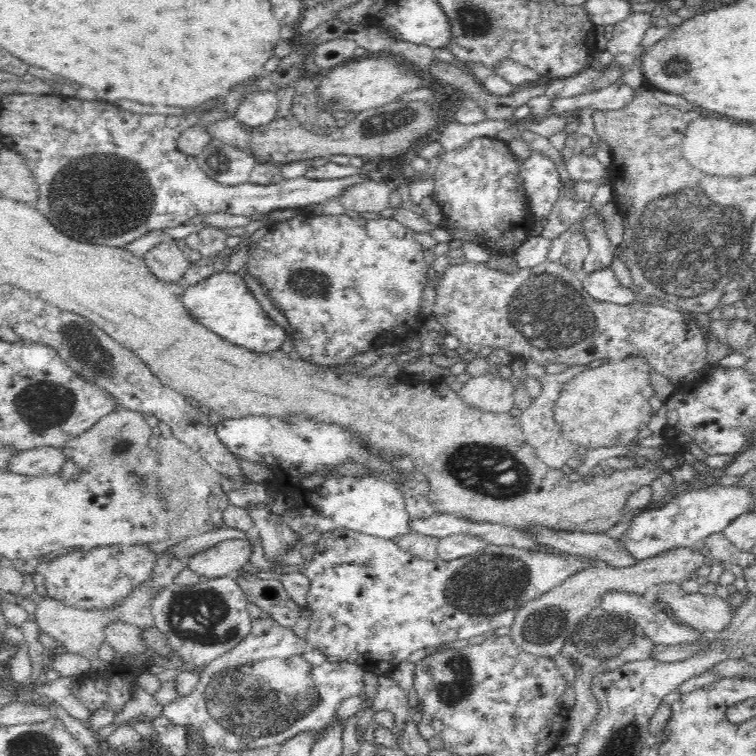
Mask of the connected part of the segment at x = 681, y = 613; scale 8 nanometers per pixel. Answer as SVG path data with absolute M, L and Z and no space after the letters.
M675 582L656 584L649 594L655 600L660 599L668 604L672 614L682 624L686 623L701 633L706 630L722 632L726 626L730 626L736 609L725 598L701 593L689 594L680 585Z

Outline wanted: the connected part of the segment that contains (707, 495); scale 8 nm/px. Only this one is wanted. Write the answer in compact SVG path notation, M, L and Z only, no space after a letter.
M712 485L702 489L693 489L674 497L663 507L638 511L627 532L616 540L634 558L641 561L648 557L660 556L668 550L694 547L698 541L712 534L723 533L722 530L735 518L750 512L752 508L754 508L752 488Z

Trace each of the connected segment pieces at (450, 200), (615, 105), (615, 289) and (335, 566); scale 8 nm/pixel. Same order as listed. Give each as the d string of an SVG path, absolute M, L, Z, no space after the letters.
M478 137L474 140L470 140L468 144L460 146L459 149L450 150L446 152L445 150L440 150L437 154L440 157L438 168L434 170L433 179L434 179L434 192L432 192L432 199L436 203L437 210L439 213L448 219L448 225L450 227L458 227L472 231L473 233L480 236L480 244L485 246L493 254L506 254L512 255L515 253L515 250L528 238L528 236L537 231L537 226L534 223L533 216L529 210L529 202L524 195L524 190L521 189L522 186L522 177L520 177L521 164L520 161L510 152L509 145L504 141L497 139L496 137Z
M618 79L614 84L597 91L582 93L570 98L554 98L552 113L558 116L570 116L578 110L586 115L595 110L620 110L630 104L634 96L636 96L636 89Z
M611 267L582 275L582 285L588 292L588 296L592 296L600 302L625 305L633 303L638 297L636 291L633 290L635 287L623 286Z
M337 529L331 532L322 533L322 537L316 542L315 554L312 560L305 560L298 564L298 572L305 574L310 580L309 591L306 594L306 608L310 610L309 629L306 629L304 635L306 641L314 648L322 651L327 657L338 656L340 661L348 661L360 665L366 671L373 672L380 676L386 676L395 667L404 662L412 652L438 648L442 644L454 642L454 640L464 640L472 638L472 636L480 636L481 634L487 636L493 633L501 626L511 627L515 621L518 610L546 592L550 592L556 586L560 586L570 576L582 569L592 566L601 566L599 560L595 558L580 557L579 555L558 554L552 555L550 553L540 553L536 551L528 551L518 549L509 545L490 545L488 549L470 554L470 556L456 558L456 560L445 561L440 558L436 560L424 560L418 556L410 554L410 552L399 548L397 543L384 538L372 537L360 532L355 532L349 529Z

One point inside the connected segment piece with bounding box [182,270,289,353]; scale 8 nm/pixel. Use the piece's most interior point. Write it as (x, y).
(222, 302)

